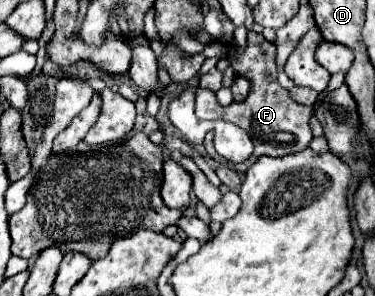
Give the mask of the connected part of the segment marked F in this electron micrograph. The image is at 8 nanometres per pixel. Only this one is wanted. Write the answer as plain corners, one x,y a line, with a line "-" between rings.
250,31
248,33
248,43
246,43
244,51
238,57
229,57
229,61
231,67
238,75
244,75
252,83
246,101
232,103
230,107
220,107
216,103
216,95
212,91
206,91
206,89
198,87
196,89
196,115
200,119
222,119
222,121
230,121
230,123
246,129
250,133
252,141
254,141
254,153
244,163
226,161
212,147
214,133
208,133
206,135
206,141
204,141
206,153
214,161
226,163
228,167
232,167
238,173
246,173
246,169
258,157
262,157
262,155
268,155
268,157
284,157
284,155
298,153
298,151
306,149
308,143
312,141
312,131
310,131
310,125
308,125
308,117
312,115
312,107
298,105
296,101
290,99
290,93
278,85
278,81
276,81
276,47
274,47
274,43
270,43
268,39
264,39
264,35
260,35
256,31

